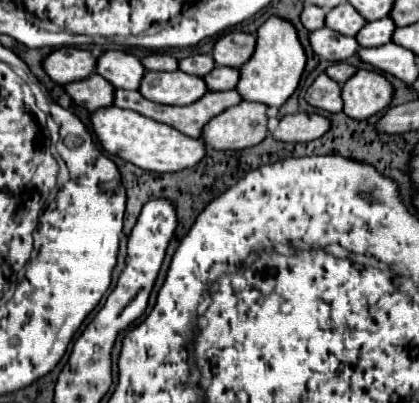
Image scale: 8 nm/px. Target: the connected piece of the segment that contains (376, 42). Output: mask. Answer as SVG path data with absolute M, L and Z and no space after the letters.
M381 18L375 22L367 22L367 26L361 28L361 32L355 38L365 48L367 46L383 46L383 44L391 42L395 28L397 26L395 26L393 18Z

